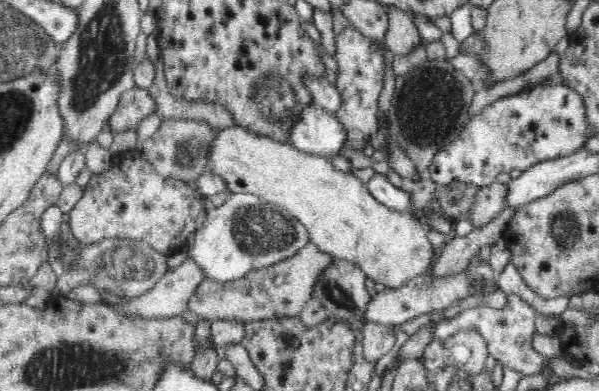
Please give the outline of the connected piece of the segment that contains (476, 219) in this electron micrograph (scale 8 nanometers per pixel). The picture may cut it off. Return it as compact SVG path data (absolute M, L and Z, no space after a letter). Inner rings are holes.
M497 180L489 186L479 188L476 204L469 212L467 219L470 219L474 228L489 224L499 212L503 211L507 204L506 184L499 183Z

